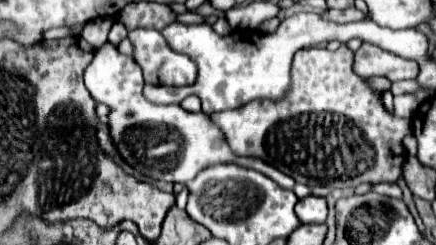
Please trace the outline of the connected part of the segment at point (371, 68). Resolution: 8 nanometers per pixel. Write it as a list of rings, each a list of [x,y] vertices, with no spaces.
[[[362,44],[356,50],[356,58],[354,58],[354,72],[364,78],[370,76],[384,76],[384,56],[386,50],[382,50],[380,46],[372,46],[372,44]]]

